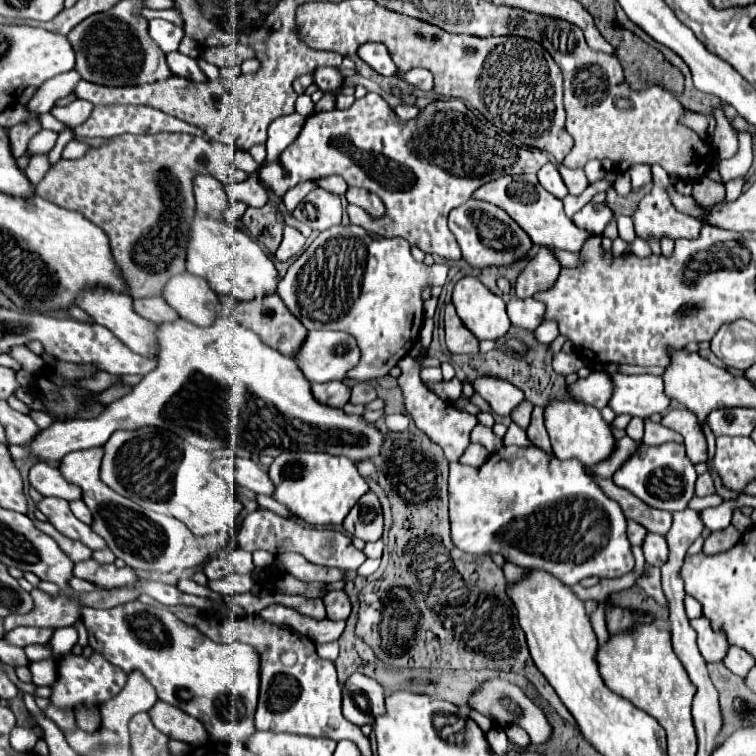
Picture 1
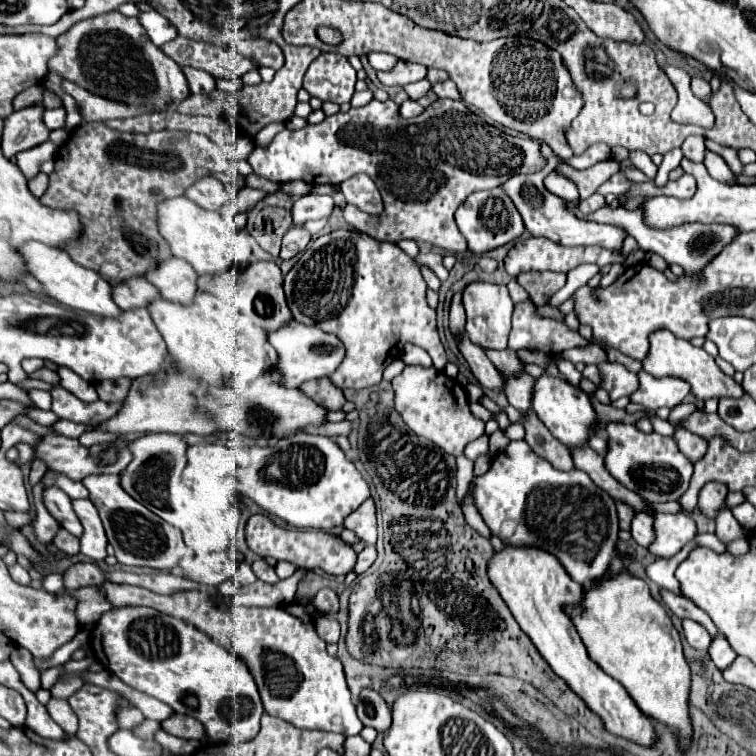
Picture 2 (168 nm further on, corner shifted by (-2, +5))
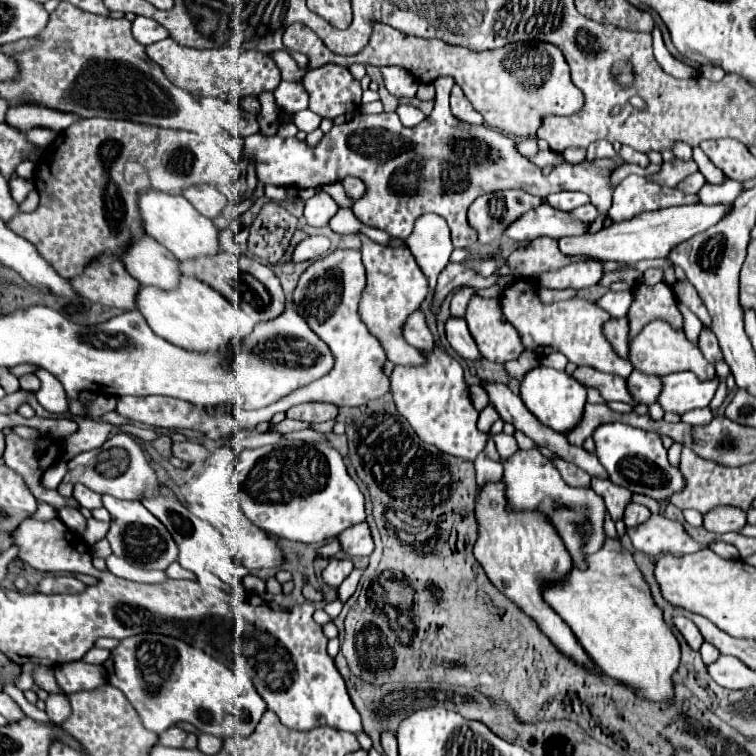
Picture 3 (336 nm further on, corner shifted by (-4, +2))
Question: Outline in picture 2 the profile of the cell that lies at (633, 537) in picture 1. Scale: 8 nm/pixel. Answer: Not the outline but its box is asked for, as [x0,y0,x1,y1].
[617,502,635,530]

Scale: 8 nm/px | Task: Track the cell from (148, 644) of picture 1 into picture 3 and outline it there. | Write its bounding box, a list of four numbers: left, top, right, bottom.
[105,633,267,739]

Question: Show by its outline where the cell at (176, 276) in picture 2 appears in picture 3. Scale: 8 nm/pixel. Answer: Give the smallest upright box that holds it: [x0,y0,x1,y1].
[123,235,179,289]

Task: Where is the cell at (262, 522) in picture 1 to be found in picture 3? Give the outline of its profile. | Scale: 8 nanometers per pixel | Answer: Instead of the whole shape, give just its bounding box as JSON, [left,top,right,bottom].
[321,559,353,587]

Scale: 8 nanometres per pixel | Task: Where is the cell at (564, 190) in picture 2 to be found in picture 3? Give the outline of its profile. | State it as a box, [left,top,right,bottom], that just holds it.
[547,191,589,211]

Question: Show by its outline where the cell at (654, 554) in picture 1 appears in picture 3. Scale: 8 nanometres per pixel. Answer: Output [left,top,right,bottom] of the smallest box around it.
[623,503,649,527]

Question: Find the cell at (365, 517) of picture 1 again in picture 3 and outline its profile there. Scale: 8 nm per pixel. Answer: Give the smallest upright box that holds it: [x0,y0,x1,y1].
[337,521,373,557]

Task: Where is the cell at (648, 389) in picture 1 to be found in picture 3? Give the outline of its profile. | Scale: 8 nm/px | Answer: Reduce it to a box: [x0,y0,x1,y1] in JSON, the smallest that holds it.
[659,371,719,415]

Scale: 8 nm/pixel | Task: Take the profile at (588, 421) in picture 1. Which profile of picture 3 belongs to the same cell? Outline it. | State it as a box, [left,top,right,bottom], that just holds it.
[521,367,587,433]

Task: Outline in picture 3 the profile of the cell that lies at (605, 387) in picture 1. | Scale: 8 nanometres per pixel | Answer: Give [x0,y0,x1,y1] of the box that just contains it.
[627,371,661,405]

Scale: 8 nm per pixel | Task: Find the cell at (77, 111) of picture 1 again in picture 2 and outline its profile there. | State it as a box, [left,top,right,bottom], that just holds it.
[43,106,65,130]

